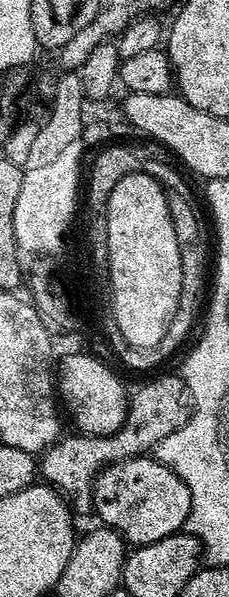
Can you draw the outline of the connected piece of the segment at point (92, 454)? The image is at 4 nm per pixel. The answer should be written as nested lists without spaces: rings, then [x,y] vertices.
[[[182,375],[159,376],[156,380],[141,385],[136,392],[130,393],[127,417],[116,432],[108,436],[64,435],[42,453],[37,464],[38,471],[42,479],[58,489],[64,497],[72,501],[75,499],[85,506],[90,505],[91,486],[102,468],[118,460],[150,453],[161,442],[161,438],[169,438],[169,434],[185,426],[191,416],[192,407],[191,393],[188,392],[187,381]]]

